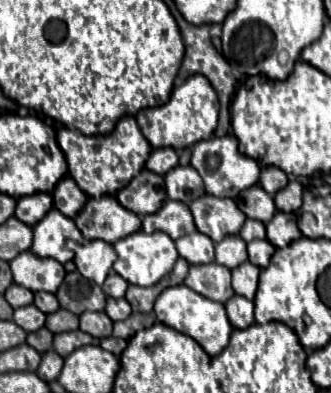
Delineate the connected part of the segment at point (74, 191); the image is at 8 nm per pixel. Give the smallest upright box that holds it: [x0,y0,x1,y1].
[53,176,85,218]

